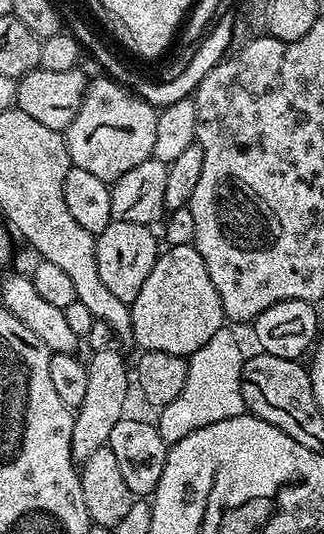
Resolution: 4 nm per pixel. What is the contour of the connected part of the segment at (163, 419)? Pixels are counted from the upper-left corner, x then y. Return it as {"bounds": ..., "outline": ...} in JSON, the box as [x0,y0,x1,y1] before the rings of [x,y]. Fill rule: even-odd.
{"bounds":[157,328,248,447],"outline":[[[230,328],[219,329],[217,335],[213,335],[213,339],[205,343],[205,347],[201,347],[187,358],[187,375],[185,387],[181,387],[181,395],[177,395],[173,403],[158,410],[157,428],[161,439],[165,439],[169,447],[185,439],[185,435],[193,435],[193,431],[209,427],[209,423],[221,423],[221,419],[242,417],[248,412],[241,391],[245,352],[243,353],[234,331]]]}

